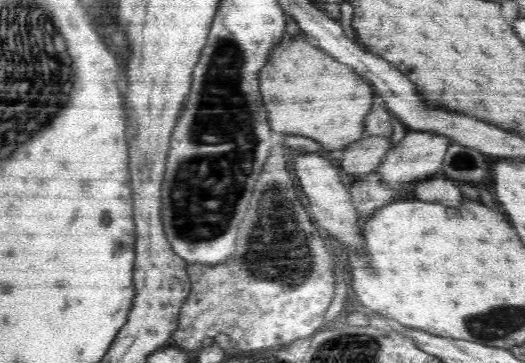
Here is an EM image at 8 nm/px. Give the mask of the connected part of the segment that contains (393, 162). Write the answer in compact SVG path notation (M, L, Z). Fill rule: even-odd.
M427 131L407 133L397 145L389 149L381 164L377 166L377 173L381 174L381 181L389 187L405 187L418 179L430 178L440 174L440 168L448 146L453 142L449 137Z

